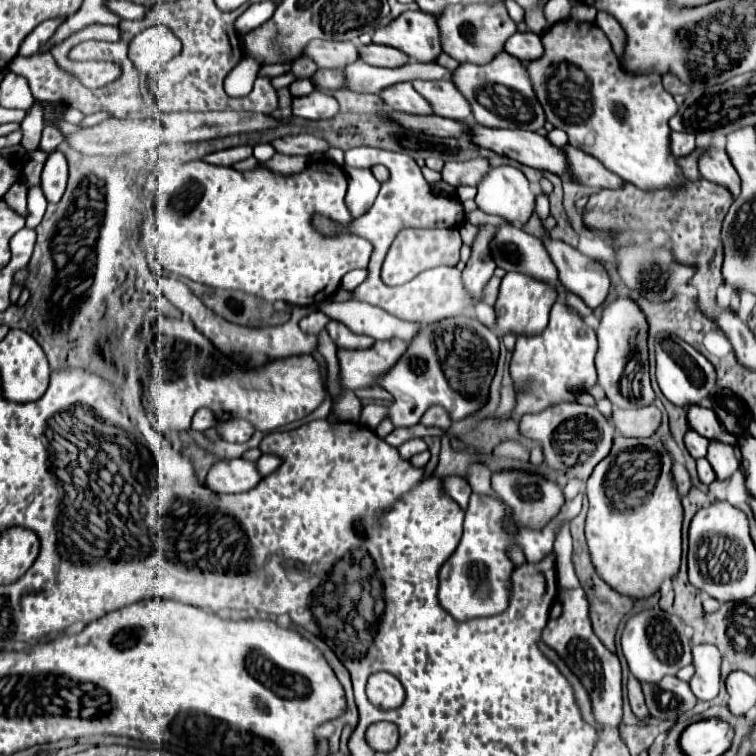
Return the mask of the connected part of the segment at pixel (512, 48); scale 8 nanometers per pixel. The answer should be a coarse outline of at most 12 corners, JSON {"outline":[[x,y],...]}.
{"outline":[[532,32],[508,38],[506,52],[522,62],[540,58],[542,38]]}

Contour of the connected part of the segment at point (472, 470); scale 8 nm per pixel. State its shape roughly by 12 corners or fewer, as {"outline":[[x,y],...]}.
{"outline":[[468,466],[466,480],[474,492],[496,496],[488,466]]}

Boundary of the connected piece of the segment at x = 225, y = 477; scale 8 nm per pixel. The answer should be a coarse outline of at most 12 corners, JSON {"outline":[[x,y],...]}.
{"outline":[[236,458],[214,464],[206,486],[218,494],[256,488],[256,462]]}

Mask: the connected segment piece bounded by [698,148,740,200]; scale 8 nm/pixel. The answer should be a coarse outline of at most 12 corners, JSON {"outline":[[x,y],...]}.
{"outline":[[710,148],[698,168],[704,180],[740,196],[740,176],[724,150]]}

